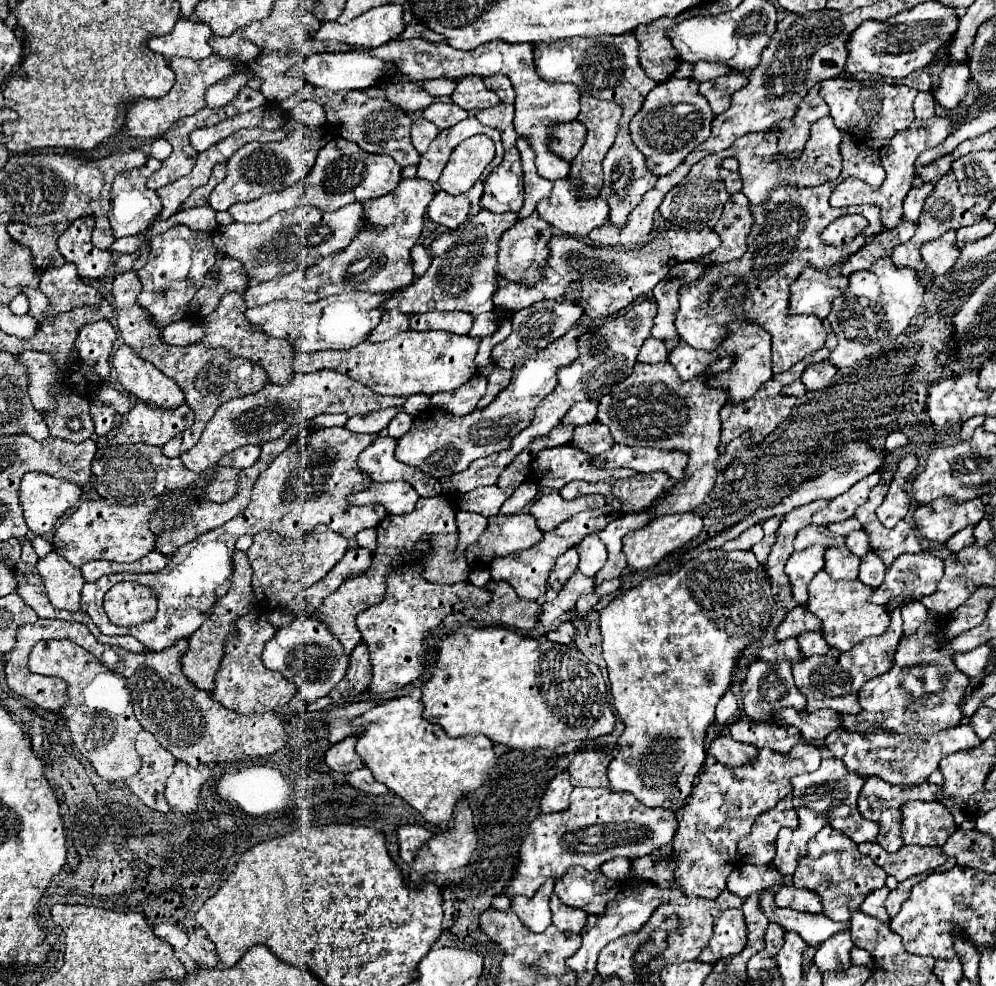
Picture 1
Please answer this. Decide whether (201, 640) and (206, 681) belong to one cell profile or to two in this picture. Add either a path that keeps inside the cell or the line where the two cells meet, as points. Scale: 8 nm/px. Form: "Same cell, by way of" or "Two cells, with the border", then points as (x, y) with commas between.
Same cell, by way of (199, 661)

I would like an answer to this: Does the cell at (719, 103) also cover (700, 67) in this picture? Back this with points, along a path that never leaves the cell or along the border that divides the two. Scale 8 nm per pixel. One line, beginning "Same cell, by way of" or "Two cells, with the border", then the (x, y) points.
Two cells, with the border (700, 83), (706, 82), (707, 80), (714, 80), (719, 76), (724, 76), (725, 74), (727, 74)

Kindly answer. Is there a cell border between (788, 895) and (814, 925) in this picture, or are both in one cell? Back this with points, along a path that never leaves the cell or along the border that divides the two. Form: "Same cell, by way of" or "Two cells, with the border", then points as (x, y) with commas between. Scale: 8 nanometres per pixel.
Two cells, with the border (776, 891), (776, 894), (774, 895), (774, 901), (778, 907), (787, 907), (788, 909), (793, 909), (797, 912), (811, 913), (816, 915), (823, 913)

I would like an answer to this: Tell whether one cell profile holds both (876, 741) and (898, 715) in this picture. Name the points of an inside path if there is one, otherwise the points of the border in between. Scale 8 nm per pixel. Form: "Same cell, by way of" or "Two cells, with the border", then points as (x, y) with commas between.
Two cells, with the border (843, 729), (850, 730), (851, 732), (876, 732), (880, 729), (887, 729), (895, 732), (895, 734), (908, 737), (933, 735)

